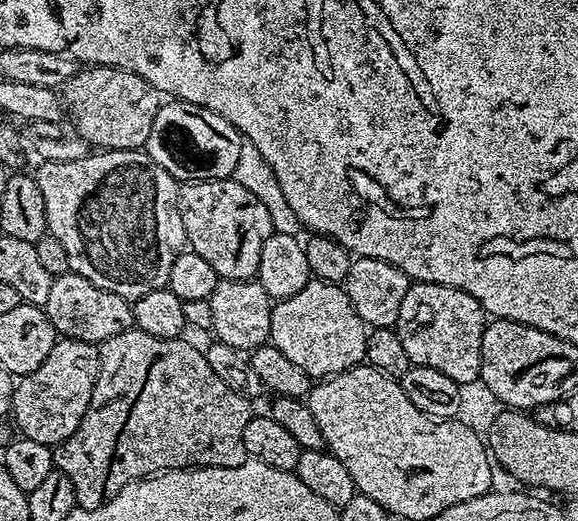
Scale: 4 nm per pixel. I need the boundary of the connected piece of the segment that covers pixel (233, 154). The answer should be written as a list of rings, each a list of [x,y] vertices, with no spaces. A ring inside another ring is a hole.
[[[170,99],[156,111],[144,151],[179,183],[224,181],[233,178],[243,144],[243,134],[232,127],[224,115],[212,113],[207,116],[199,105]]]

